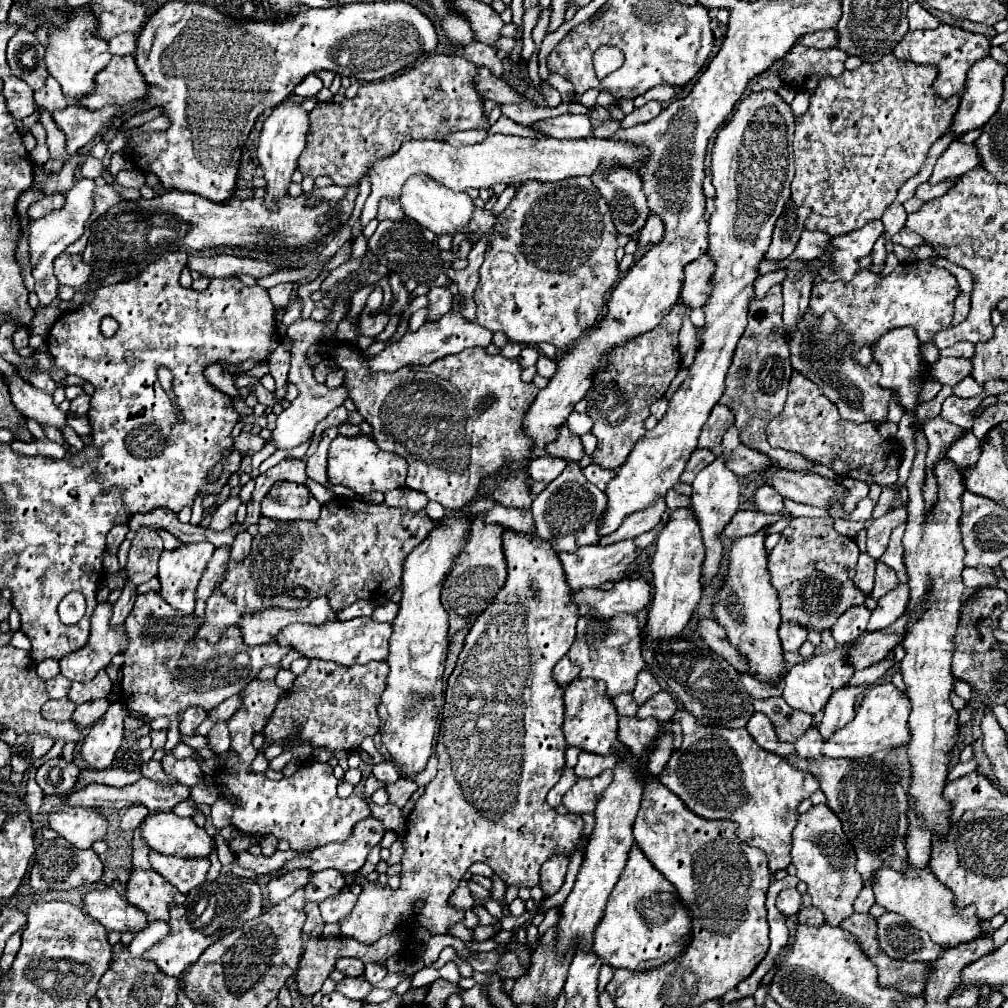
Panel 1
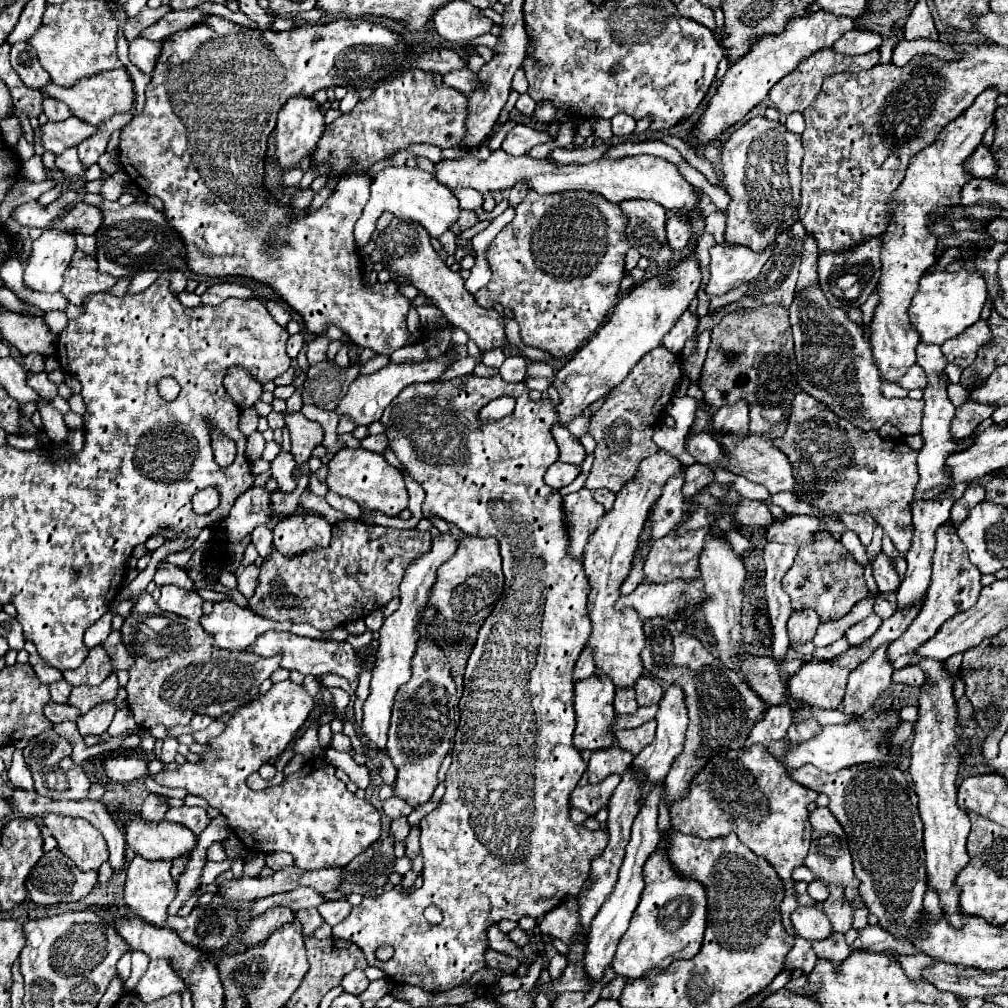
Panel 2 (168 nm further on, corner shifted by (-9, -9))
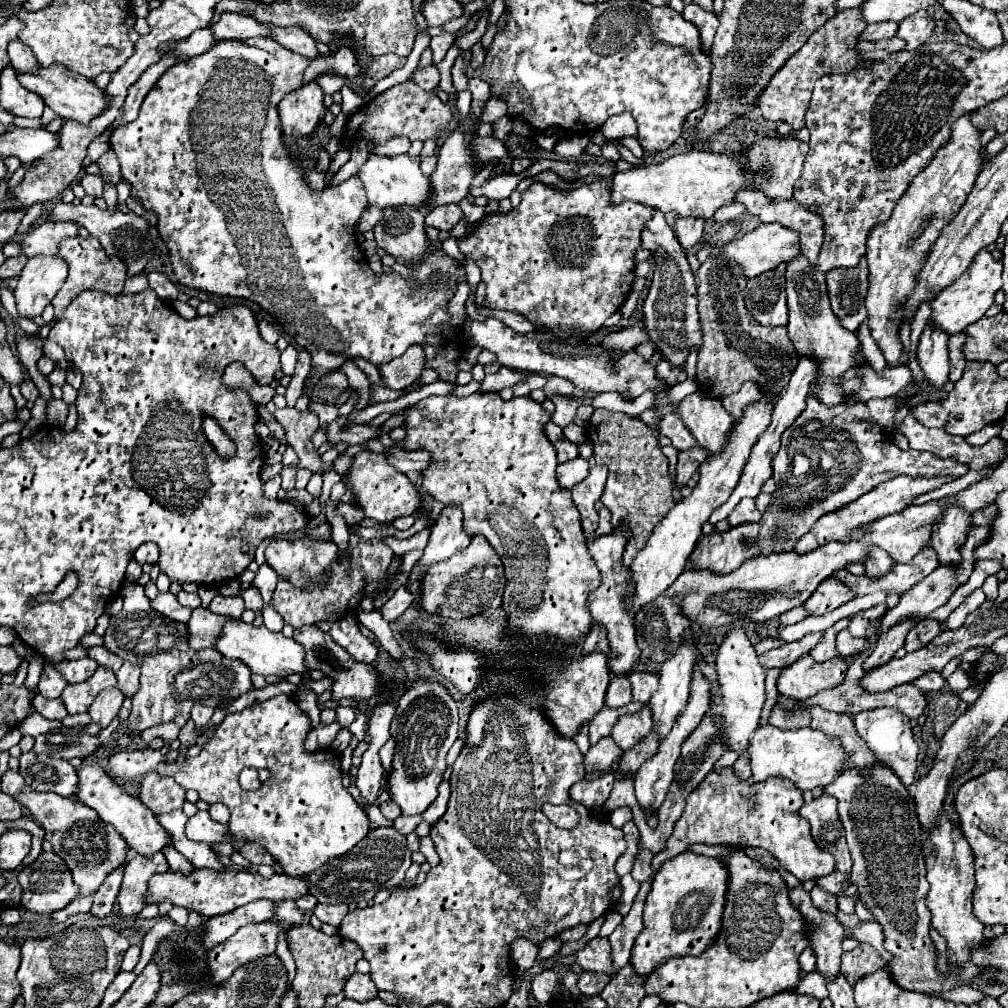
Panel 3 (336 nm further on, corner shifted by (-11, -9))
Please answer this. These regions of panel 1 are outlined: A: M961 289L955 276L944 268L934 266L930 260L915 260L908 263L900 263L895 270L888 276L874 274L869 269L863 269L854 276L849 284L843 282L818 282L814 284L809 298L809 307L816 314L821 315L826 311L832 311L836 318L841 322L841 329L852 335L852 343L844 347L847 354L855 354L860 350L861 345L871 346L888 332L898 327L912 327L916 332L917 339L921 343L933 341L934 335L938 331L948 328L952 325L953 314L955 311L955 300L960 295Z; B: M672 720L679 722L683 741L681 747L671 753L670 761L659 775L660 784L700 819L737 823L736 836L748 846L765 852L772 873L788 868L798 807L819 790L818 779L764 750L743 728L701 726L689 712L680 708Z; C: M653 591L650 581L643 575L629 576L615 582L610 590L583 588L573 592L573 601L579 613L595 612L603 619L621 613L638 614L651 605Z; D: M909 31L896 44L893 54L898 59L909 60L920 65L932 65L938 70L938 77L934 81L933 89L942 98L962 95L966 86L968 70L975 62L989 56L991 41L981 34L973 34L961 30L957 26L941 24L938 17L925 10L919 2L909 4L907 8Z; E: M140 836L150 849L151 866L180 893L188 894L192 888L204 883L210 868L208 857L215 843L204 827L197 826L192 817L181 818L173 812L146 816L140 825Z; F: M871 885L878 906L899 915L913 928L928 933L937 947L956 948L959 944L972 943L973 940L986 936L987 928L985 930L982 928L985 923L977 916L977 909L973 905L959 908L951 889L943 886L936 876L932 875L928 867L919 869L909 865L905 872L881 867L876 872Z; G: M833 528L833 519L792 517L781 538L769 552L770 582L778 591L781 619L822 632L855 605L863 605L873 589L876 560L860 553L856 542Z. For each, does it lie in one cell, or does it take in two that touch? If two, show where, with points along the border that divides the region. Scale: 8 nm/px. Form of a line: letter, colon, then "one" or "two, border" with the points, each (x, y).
A: one
B: one
C: one
D: two, border (940, 23), (932, 29), (919, 28), (909, 31)
E: two, border (150, 851), (179, 857), (199, 856), (207, 858)
F: one
G: two, border (861, 553), (856, 561), (852, 584), (866, 597)

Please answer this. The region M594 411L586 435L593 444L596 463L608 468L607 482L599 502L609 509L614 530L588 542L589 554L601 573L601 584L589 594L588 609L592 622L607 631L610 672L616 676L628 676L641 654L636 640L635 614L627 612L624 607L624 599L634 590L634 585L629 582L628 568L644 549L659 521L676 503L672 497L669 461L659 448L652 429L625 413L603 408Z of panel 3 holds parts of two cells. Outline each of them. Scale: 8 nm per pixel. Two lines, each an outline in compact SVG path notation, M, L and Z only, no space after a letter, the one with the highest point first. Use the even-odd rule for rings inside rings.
M603 408L594 411L586 428L587 440L593 444L596 463L608 468L607 482L599 502L609 509L614 530L628 533L622 563L629 568L659 521L676 505L672 497L669 461L659 448L652 429L641 420Z
M613 530L612 533L596 537L588 542L589 554L601 573L601 584L589 594L588 609L590 609L592 622L607 631L608 644L610 644L610 653L607 655L608 668L616 676L628 676L641 654L636 640L635 614L627 612L624 607L624 599L633 594L634 590L634 585L629 582L629 569L625 568L622 563L627 538L628 533Z

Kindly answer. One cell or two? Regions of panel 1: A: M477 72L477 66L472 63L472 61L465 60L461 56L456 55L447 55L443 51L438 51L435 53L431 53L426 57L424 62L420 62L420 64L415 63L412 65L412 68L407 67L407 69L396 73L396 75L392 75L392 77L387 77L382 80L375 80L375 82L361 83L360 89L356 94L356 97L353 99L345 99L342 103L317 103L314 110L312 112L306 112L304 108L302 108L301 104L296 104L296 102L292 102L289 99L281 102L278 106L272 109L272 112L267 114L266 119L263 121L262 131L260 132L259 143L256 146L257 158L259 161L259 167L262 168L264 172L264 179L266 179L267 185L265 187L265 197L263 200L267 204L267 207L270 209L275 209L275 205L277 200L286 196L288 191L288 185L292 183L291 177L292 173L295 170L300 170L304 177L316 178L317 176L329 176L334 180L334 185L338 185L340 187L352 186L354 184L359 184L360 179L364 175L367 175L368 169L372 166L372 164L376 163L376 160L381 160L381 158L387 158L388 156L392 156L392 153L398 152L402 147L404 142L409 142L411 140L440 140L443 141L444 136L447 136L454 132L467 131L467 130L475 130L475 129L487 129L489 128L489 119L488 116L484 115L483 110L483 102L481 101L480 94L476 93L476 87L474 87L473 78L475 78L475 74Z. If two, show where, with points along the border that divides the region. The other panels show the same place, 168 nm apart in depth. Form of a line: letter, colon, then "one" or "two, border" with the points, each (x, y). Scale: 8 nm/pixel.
A: two, border (309, 113), (310, 127), (307, 131), (303, 150), (297, 157), (297, 169)

